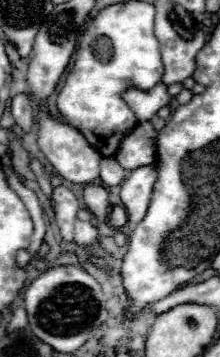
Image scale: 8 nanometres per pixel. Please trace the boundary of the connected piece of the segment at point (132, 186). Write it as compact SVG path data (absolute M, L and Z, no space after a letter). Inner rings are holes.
M156 163L134 169L124 181L120 197L124 207L128 209L128 227L136 227L136 223L144 219L148 203L152 199L154 183L156 183Z

